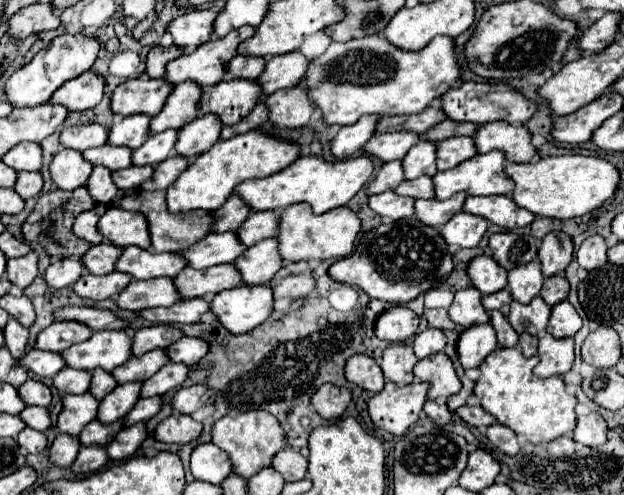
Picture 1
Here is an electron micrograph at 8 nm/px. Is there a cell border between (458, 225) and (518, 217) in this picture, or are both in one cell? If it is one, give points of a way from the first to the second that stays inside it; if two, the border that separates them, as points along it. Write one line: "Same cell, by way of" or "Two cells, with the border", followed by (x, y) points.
Two cells, with the border (463, 209), (465, 210), (465, 212), (470, 212), (471, 214), (483, 216), (483, 218), (486, 218), (491, 224)

